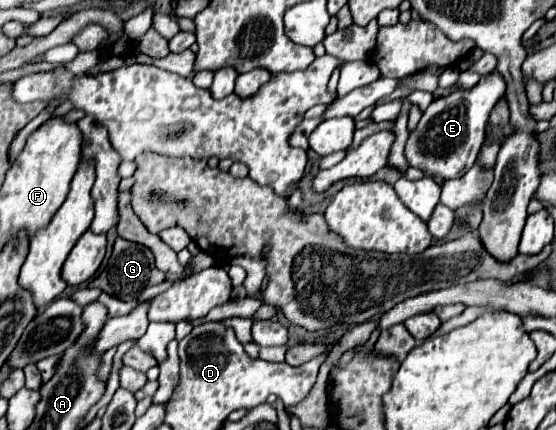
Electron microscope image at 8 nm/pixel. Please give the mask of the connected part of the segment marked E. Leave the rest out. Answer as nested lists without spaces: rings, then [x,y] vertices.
[[[492,72],[482,76],[482,80],[470,90],[458,90],[434,100],[406,142],[406,158],[410,166],[424,170],[428,176],[440,174],[444,180],[464,176],[474,166],[482,148],[486,116],[490,116],[490,108],[494,108],[494,104],[504,96],[504,90],[504,78],[498,72]]]

